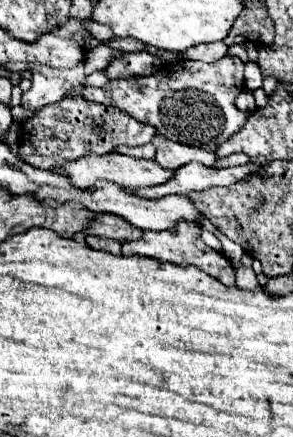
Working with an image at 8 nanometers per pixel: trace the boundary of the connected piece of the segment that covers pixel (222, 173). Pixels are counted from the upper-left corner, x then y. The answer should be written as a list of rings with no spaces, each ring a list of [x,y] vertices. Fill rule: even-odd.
[[[188,162],[174,170],[172,178],[164,182],[162,186],[150,186],[150,188],[138,188],[132,190],[134,194],[142,194],[146,198],[162,198],[168,194],[188,194],[192,190],[206,190],[214,186],[230,186],[242,178],[246,178],[252,172],[258,172],[260,166],[254,164],[244,164],[238,168],[206,168],[198,162]]]

